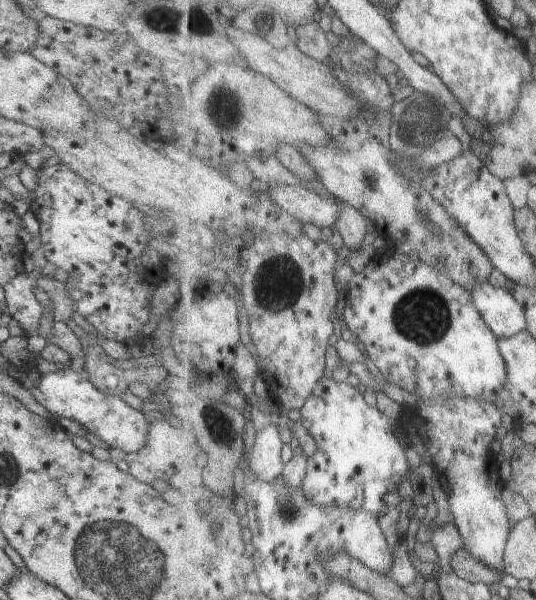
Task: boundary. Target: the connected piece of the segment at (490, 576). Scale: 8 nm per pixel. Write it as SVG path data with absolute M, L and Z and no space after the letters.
M462 547L453 559L453 567L461 577L470 582L500 583L507 573L493 568L486 562L479 560L466 547Z

